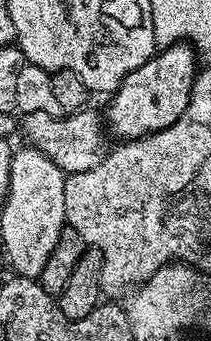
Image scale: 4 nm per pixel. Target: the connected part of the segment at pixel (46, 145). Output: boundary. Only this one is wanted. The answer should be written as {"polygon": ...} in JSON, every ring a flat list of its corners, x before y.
{"polygon":[[82,110,55,116,46,112,24,113,22,120,25,121,21,124,22,130,25,131,24,143,47,154,47,158,51,158,51,162,55,162,55,166,59,166,63,173,93,170,95,166,99,166,99,162,103,162,107,155,107,147,105,148,106,133,103,131,102,117,89,111]]}

